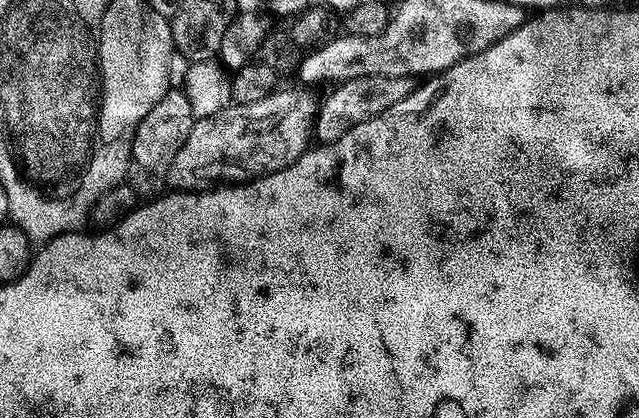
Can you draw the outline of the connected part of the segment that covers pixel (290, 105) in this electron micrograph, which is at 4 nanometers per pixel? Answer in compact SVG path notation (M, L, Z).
M276 89L269 97L261 97L261 101L253 101L249 105L231 105L215 115L196 118L184 144L173 157L173 165L167 174L168 184L175 191L210 191L220 185L234 185L246 183L249 179L259 179L297 161L297 157L301 157L312 142L317 110L317 99L307 92L310 90L299 90L303 91Z

